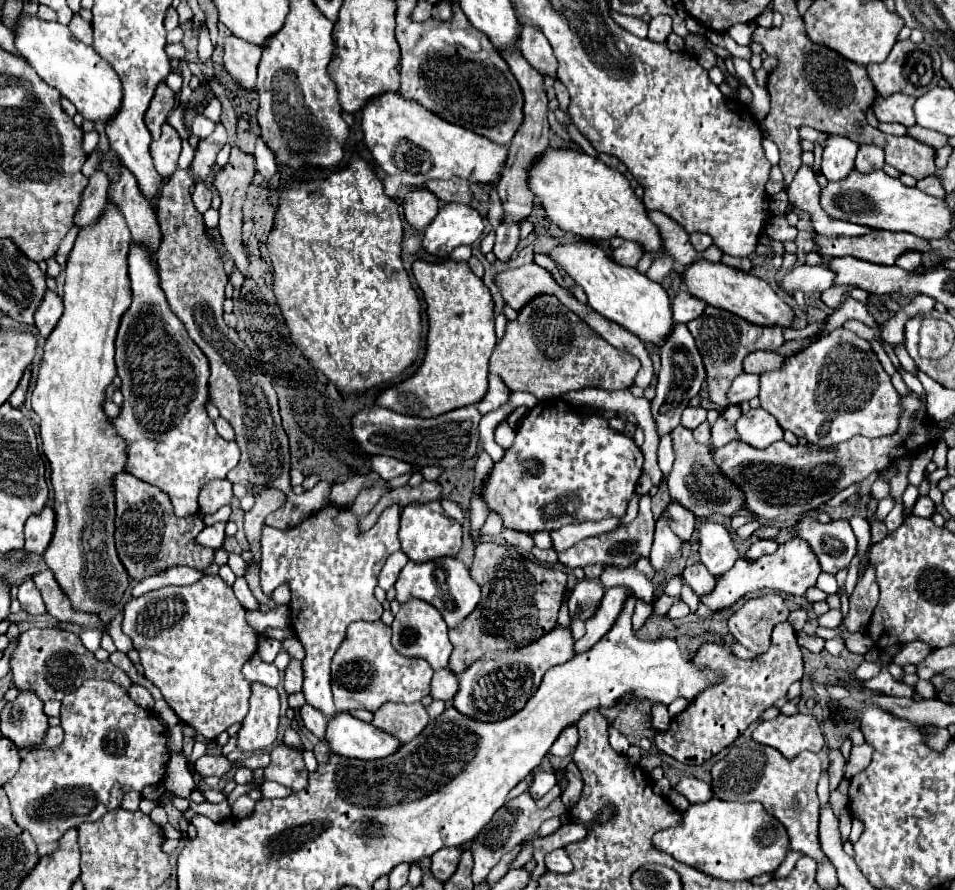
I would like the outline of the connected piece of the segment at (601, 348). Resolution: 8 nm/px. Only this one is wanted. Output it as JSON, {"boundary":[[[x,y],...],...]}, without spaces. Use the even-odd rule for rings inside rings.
{"boundary":[[[537,296],[531,300],[519,312],[517,320],[507,324],[505,336],[489,362],[489,372],[499,374],[509,390],[525,390],[539,400],[559,398],[571,390],[583,388],[631,388],[639,368],[635,356],[605,342],[555,296]]]}

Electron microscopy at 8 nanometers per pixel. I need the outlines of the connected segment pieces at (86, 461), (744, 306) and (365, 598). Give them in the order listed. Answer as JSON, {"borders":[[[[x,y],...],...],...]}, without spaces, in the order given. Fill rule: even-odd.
{"borders":[[[[107,200],[103,214],[89,226],[83,226],[73,250],[69,252],[65,266],[65,288],[63,304],[65,312],[57,322],[55,330],[45,342],[45,354],[37,372],[37,386],[31,394],[31,406],[41,418],[41,440],[43,452],[51,464],[51,484],[55,492],[55,514],[57,526],[49,548],[43,558],[61,590],[69,596],[77,610],[95,614],[117,604],[129,586],[129,576],[121,566],[121,560],[113,544],[113,518],[115,518],[115,494],[113,476],[125,472],[125,440],[117,438],[117,432],[109,424],[103,412],[105,388],[115,378],[115,336],[121,322],[121,314],[127,312],[131,302],[127,254],[129,254],[129,228],[123,214],[115,204]]],[[[699,258],[695,264],[687,266],[687,270],[683,272],[683,282],[687,284],[687,288],[693,296],[705,300],[711,306],[737,314],[739,318],[745,318],[747,322],[753,322],[755,326],[789,328],[793,324],[793,318],[795,318],[793,308],[789,304],[785,304],[765,280],[761,280],[749,272],[729,268],[723,262],[713,264],[709,260]]],[[[393,504],[379,516],[377,524],[369,532],[359,534],[357,516],[353,516],[345,508],[329,506],[327,510],[309,516],[305,522],[301,522],[295,528],[279,530],[279,528],[271,528],[271,526],[263,526],[263,530],[261,530],[261,540],[259,540],[259,544],[261,544],[261,562],[259,562],[261,589],[265,595],[270,597],[275,586],[279,586],[283,582],[287,582],[291,586],[293,628],[307,652],[307,656],[303,660],[303,672],[305,672],[303,694],[305,694],[307,704],[321,710],[329,720],[337,716],[337,708],[335,708],[333,696],[331,696],[331,674],[329,674],[331,658],[337,652],[337,648],[341,646],[341,642],[345,640],[345,632],[351,622],[357,622],[357,620],[373,622],[373,620],[379,620],[379,616],[383,612],[383,606],[373,596],[373,590],[377,586],[377,576],[379,576],[385,560],[393,552],[399,550],[399,538],[397,538],[399,514],[401,514],[399,506]],[[313,610],[315,610],[315,616],[311,620],[305,618],[307,612],[313,612]]]]}

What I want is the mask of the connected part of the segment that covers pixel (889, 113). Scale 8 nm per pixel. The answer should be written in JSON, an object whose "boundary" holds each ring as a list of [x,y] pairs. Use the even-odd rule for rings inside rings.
{"boundary":[[[893,94],[889,98],[877,96],[875,116],[879,122],[899,122],[909,128],[915,124],[913,104],[915,104],[915,98],[907,94]]]}

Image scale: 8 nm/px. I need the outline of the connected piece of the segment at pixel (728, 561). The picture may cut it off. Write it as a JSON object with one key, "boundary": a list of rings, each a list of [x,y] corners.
{"boundary":[[[701,522],[699,526],[699,558],[713,576],[731,570],[739,558],[735,542],[727,528],[717,522]]]}

